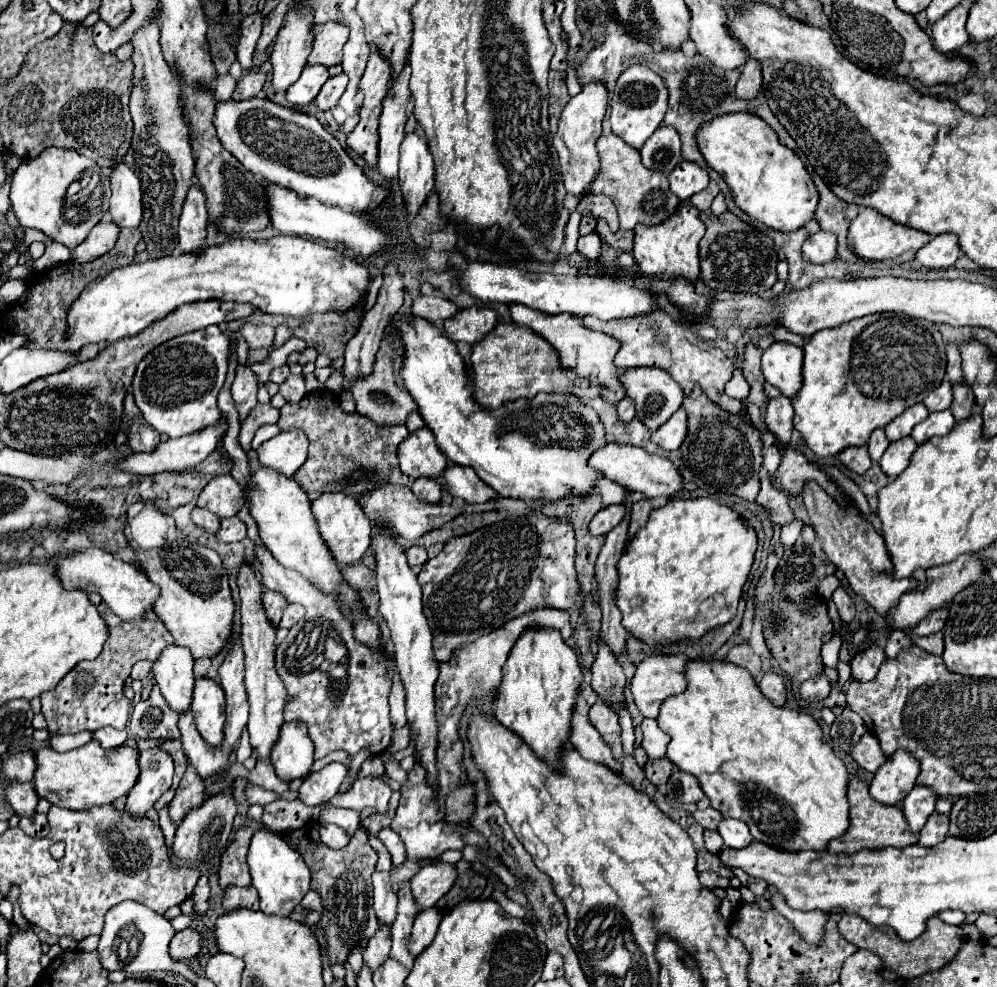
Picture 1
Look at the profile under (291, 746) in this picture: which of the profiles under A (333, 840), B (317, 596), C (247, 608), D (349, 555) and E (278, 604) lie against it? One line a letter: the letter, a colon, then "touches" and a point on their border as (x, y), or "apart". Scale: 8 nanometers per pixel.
A: apart
B: touches (308, 734)
C: touches (270, 757)
D: apart
E: apart

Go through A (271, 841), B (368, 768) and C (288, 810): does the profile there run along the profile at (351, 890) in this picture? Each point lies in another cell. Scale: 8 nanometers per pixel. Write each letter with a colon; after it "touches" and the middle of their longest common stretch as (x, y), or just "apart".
A: touches (300, 854)
B: apart
C: touches (298, 827)

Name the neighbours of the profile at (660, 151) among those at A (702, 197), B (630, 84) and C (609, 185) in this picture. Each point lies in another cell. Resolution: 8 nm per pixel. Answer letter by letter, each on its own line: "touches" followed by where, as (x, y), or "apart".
A: apart
B: touches (649, 137)
C: touches (650, 169)

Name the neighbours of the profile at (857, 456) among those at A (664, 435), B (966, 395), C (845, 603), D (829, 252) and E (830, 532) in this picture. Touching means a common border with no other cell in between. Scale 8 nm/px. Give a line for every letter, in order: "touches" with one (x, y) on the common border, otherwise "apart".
A: apart
B: apart
C: apart
D: apart
E: apart

